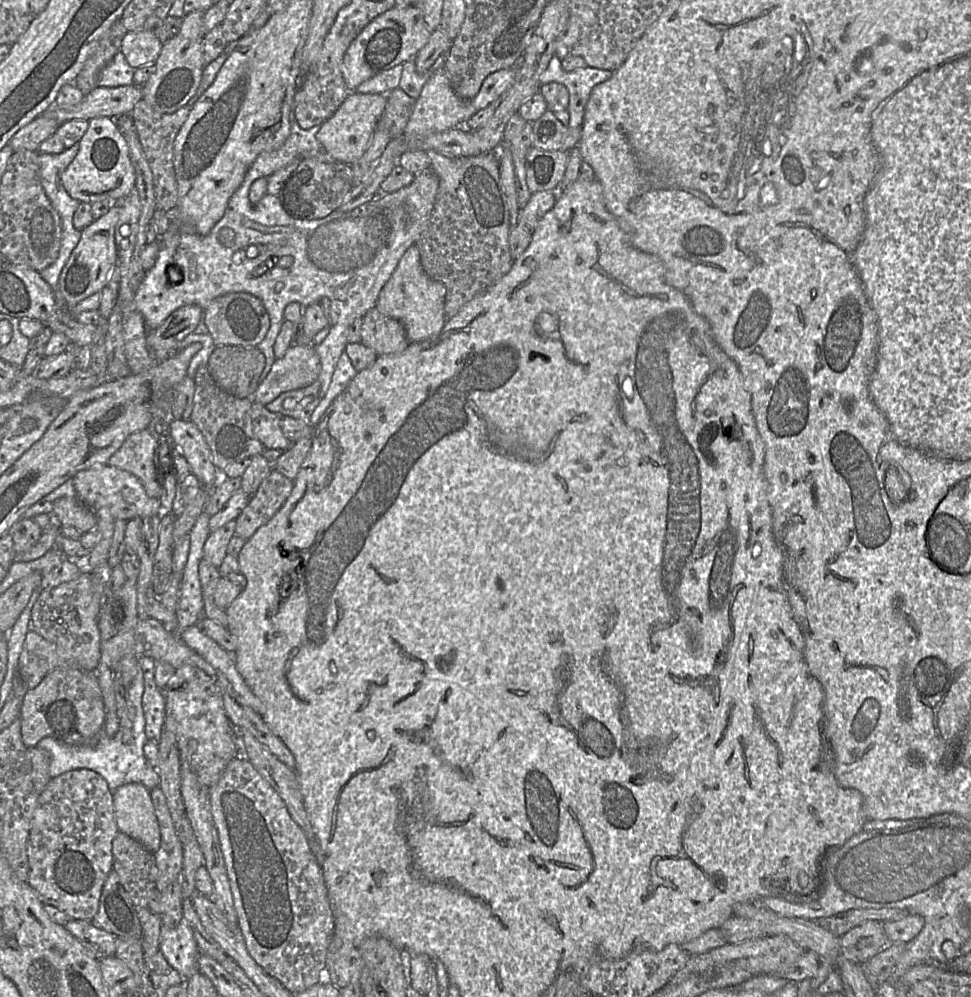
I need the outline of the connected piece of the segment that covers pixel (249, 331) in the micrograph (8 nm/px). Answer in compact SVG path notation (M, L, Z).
M246 292L229 293L213 299L203 309L202 321L216 347L223 345L257 346L270 327L270 318L262 301Z

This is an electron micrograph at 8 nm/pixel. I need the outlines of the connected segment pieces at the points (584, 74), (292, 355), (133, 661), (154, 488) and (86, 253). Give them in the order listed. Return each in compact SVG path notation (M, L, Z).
M554 55L540 76L540 85L550 82L563 84L569 92L569 127L582 127L585 107L592 88L608 80L613 71L586 66L573 71L562 69L561 59Z
M294 344L282 357L276 358L265 379L258 384L252 399L261 405L267 405L284 392L311 385L316 381L320 369L320 359L312 344Z
M127 655L116 666L118 674L115 691L118 701L119 729L114 736L107 736L102 729L96 740L84 745L67 745L51 737L44 737L38 742L37 747L49 753L51 778L70 770L86 768L100 774L106 780L112 793L120 786L129 783L142 784L150 791L160 785L157 768L149 763L143 752L143 747L148 739L145 734L145 716L142 707L143 673L138 657L137 655Z
M147 428L131 434L109 458L106 465L126 471L139 479L146 494L159 500L161 487L154 463L157 441Z
M116 202L106 214L81 230L79 243L72 251L59 277L59 290L67 309L73 308L92 294L101 292L107 285L117 262L114 234L120 207L120 202Z

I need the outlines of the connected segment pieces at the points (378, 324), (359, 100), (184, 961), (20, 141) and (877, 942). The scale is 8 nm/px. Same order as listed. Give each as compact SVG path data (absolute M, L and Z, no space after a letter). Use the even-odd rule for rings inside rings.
M372 308L363 316L361 343L378 355L391 355L401 353L411 342L398 320Z
M352 91L337 111L321 124L317 140L336 162L352 164L370 145L387 103L388 97L384 94Z
M184 918L175 928L160 926L159 950L184 981L200 973L198 958L202 953L197 946L191 927Z
M40 115L18 130L10 139L9 145L15 151L37 151L39 145L56 133L59 124L56 120Z
M875 920L865 921L839 938L842 955L858 964L865 963L888 944L882 922Z

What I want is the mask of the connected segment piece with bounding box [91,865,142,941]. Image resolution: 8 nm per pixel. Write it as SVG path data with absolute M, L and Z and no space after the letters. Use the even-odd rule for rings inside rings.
M113 865L102 889L97 913L91 922L95 927L114 934L119 941L142 939L136 906L120 883Z

